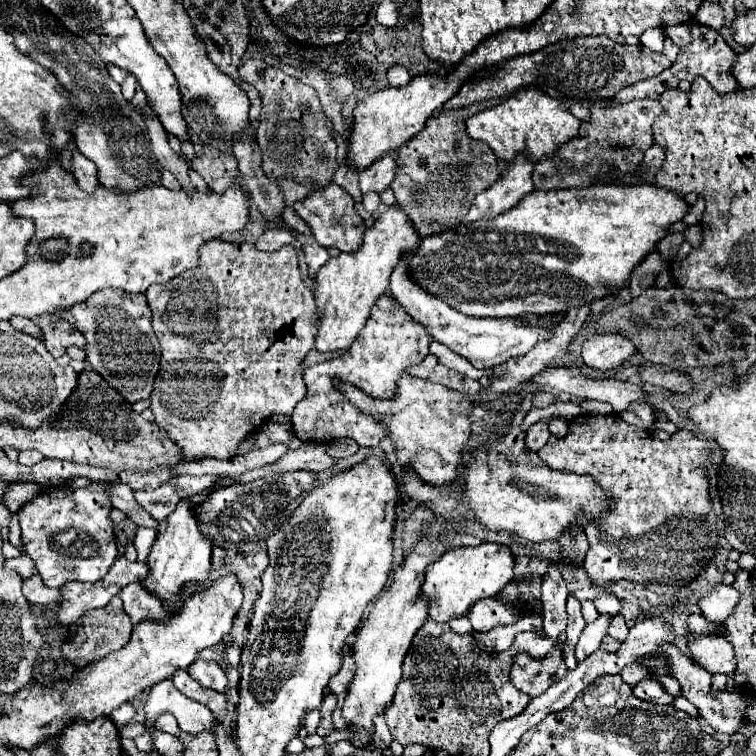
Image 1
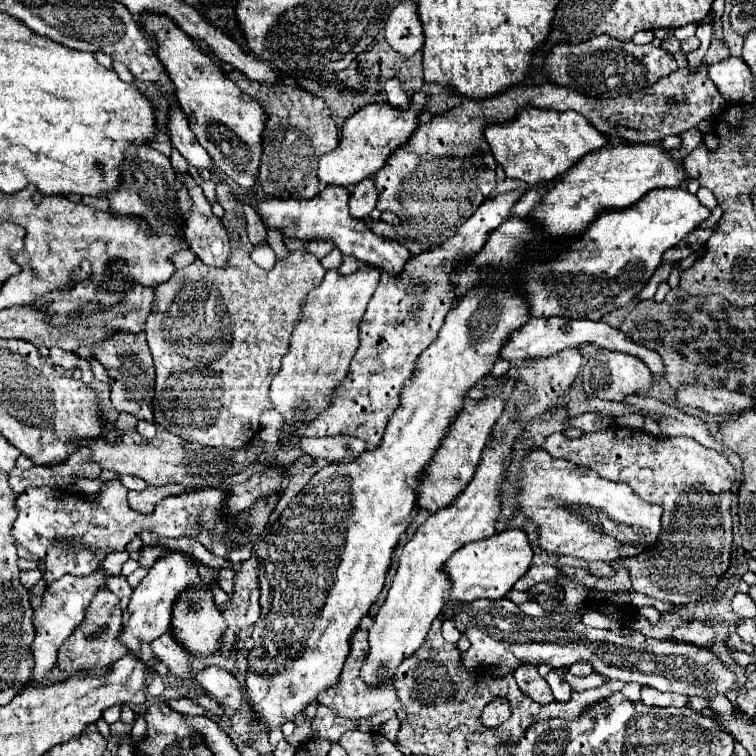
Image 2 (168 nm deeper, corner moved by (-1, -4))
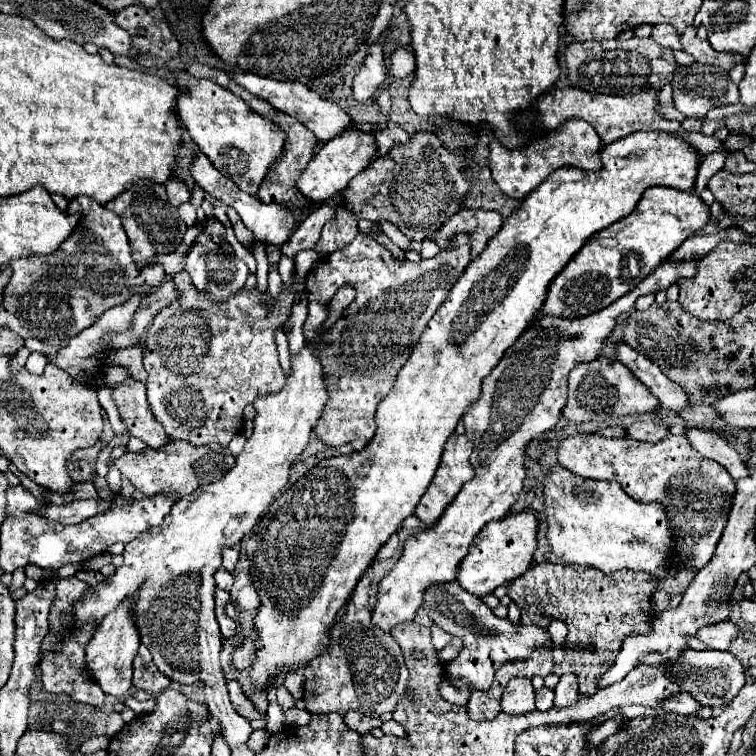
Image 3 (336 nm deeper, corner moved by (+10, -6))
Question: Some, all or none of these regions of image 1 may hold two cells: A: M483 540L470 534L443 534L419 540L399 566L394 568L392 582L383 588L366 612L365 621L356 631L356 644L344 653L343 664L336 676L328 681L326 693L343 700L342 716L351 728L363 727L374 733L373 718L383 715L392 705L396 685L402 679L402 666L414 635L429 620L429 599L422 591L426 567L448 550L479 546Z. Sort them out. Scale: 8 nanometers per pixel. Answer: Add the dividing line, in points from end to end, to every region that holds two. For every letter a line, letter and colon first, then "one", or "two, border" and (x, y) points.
A: two, border (351, 651), (355, 670), (344, 699)

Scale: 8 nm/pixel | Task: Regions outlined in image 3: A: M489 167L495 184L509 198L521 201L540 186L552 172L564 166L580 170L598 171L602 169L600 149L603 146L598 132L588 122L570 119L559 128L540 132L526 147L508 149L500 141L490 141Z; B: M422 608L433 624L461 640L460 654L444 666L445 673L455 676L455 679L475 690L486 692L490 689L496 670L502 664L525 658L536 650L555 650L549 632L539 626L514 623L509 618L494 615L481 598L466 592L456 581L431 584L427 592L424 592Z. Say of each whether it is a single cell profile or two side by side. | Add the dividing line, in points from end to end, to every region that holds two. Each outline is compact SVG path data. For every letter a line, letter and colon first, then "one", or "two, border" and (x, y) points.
A: one
B: one

